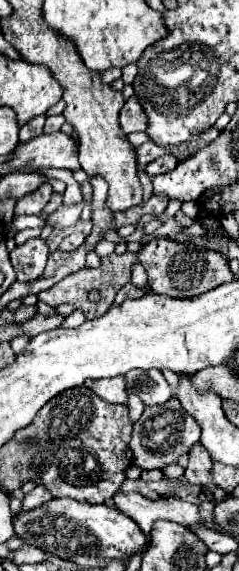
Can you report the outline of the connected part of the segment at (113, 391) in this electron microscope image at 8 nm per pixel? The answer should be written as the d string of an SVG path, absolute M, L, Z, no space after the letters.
M112 377L112 379L96 379L96 381L86 381L84 383L88 389L98 393L102 399L108 403L116 405L128 405L128 393L124 387L124 377Z

